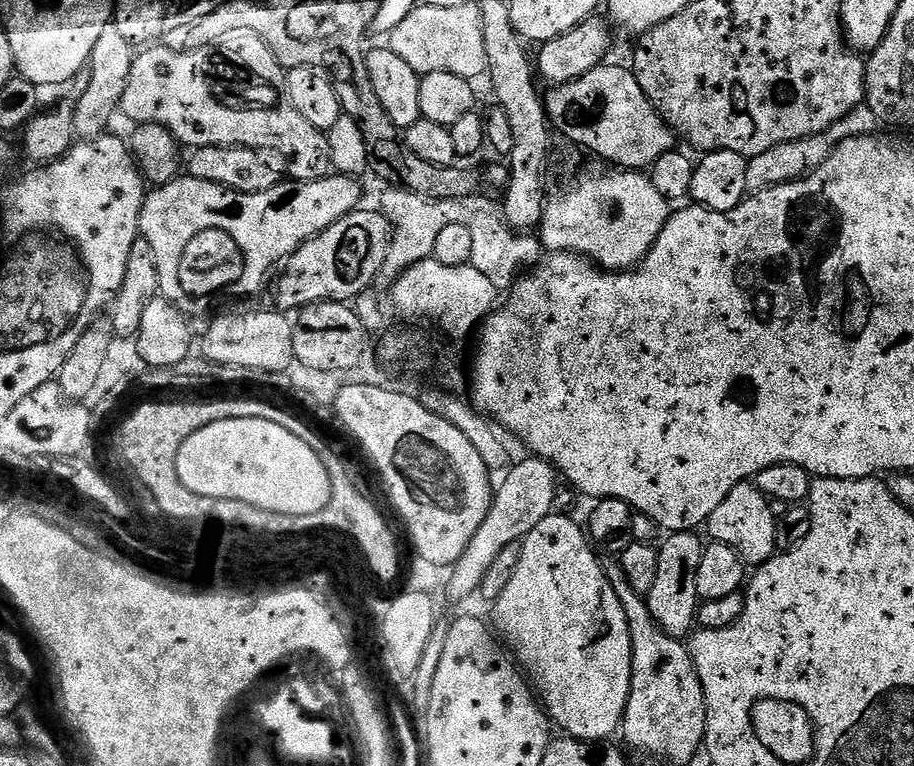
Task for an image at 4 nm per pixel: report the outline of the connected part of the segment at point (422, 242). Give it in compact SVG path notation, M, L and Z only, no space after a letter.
M395 186L389 187L387 191L378 208L392 225L393 231L382 273L383 279L388 279L388 282L397 281L408 268L429 259L434 250L434 242L438 242L438 234L442 234L445 226L459 224L474 233L474 257L477 261L488 260L489 269L504 268L506 275L515 277L525 267L523 264L527 262L528 251L532 248L527 235L499 223L496 225L492 220L483 220L474 209L467 208L469 205L462 200L427 200L418 194L407 192L405 188Z

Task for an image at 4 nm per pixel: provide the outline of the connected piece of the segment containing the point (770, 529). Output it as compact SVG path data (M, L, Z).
M745 482L734 486L722 503L710 514L706 531L712 535L711 539L718 544L730 546L739 554L740 559L748 566L765 564L777 555L776 547L776 522L778 517L772 512L772 505L767 496L758 490L754 482Z

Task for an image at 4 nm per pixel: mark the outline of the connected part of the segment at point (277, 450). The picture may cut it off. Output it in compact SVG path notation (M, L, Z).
M238 418L214 422L210 426L202 426L178 450L176 459L178 478L182 478L182 486L199 496L211 500L225 502L250 502L250 506L258 506L267 512L278 514L321 514L333 500L331 480L326 466L298 438L298 434L290 434L290 430L282 430L278 422L266 422L262 418Z

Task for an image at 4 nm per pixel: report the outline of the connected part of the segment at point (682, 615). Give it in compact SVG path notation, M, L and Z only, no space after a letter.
M695 531L672 532L669 540L659 545L658 575L646 598L658 626L677 638L687 637L697 627L698 609L702 603L698 594L698 566L702 563L706 544L696 535Z

